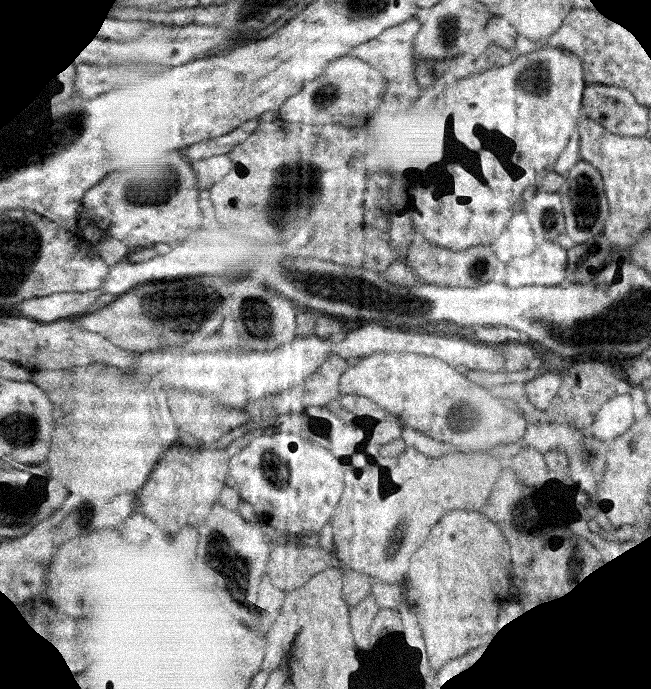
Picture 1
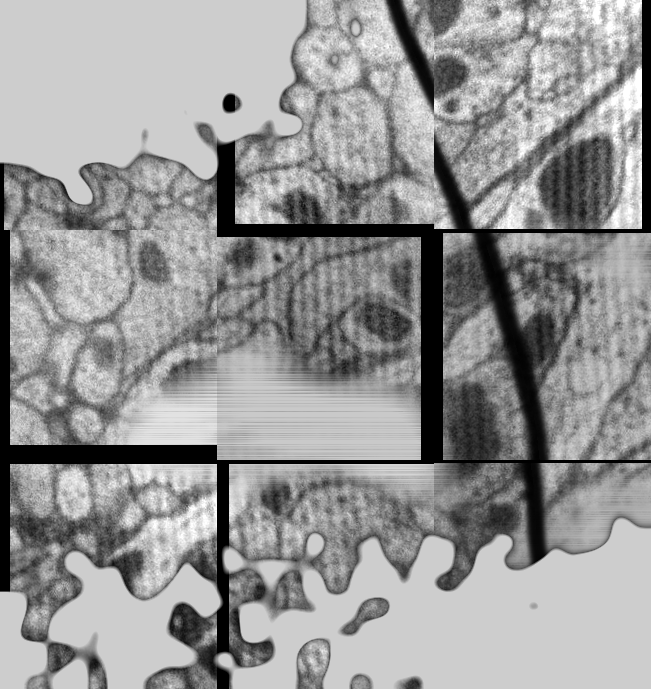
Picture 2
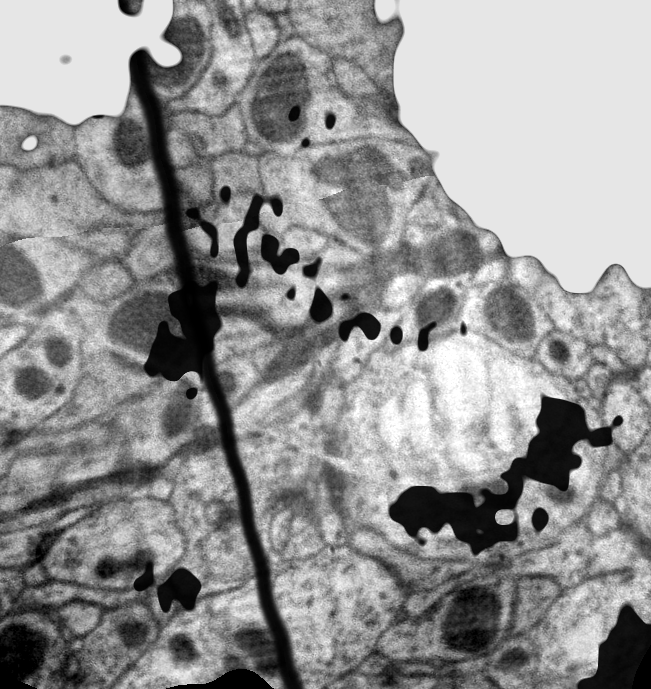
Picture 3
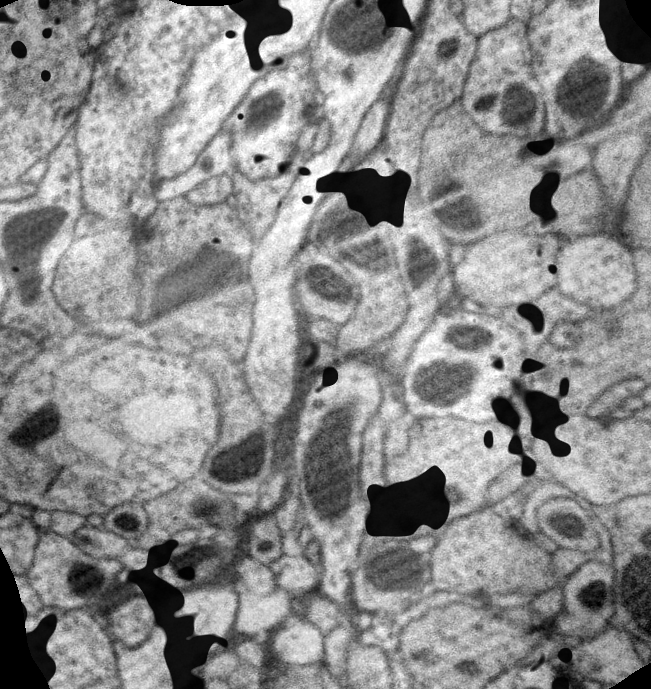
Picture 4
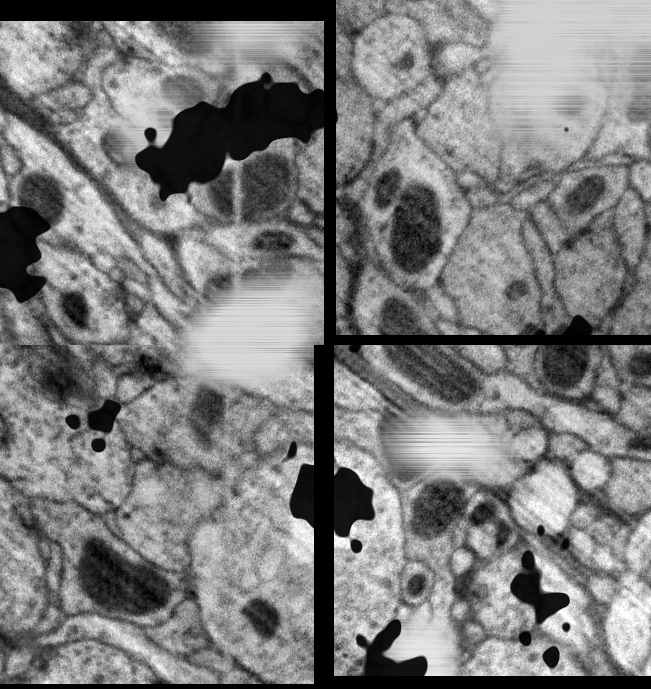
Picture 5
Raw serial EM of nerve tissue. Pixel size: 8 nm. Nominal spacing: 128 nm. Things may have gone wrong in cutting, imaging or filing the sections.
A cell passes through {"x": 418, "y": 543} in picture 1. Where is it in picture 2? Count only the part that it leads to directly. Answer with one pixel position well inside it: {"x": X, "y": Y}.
{"x": 182, "y": 260}

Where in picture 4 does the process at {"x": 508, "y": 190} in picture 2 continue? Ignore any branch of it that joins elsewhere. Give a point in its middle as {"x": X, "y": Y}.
{"x": 368, "y": 134}

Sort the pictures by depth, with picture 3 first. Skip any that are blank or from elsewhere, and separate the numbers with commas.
3, 5, 4, 2, 1

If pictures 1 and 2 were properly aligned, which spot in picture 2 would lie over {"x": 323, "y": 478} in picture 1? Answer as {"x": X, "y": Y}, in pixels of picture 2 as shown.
{"x": 223, "y": 253}

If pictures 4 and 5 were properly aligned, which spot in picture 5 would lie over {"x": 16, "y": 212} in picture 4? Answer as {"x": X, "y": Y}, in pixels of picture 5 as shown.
{"x": 68, "y": 569}

